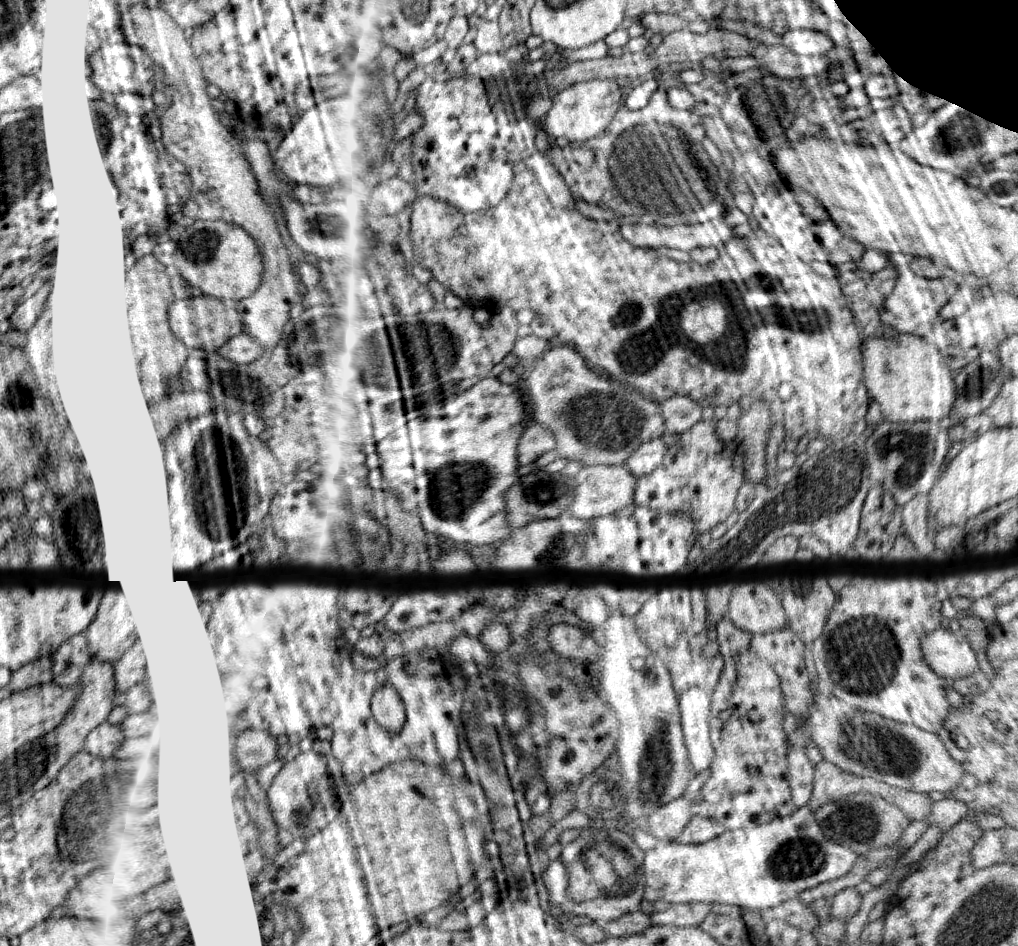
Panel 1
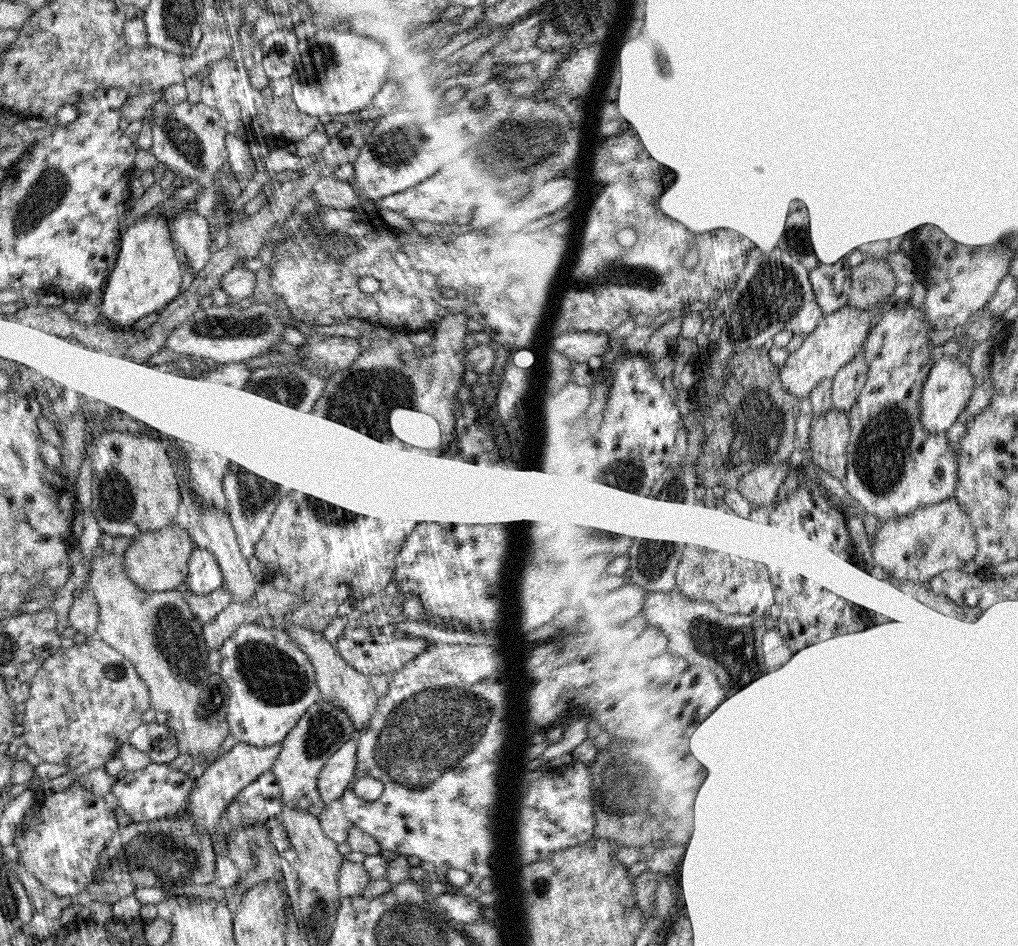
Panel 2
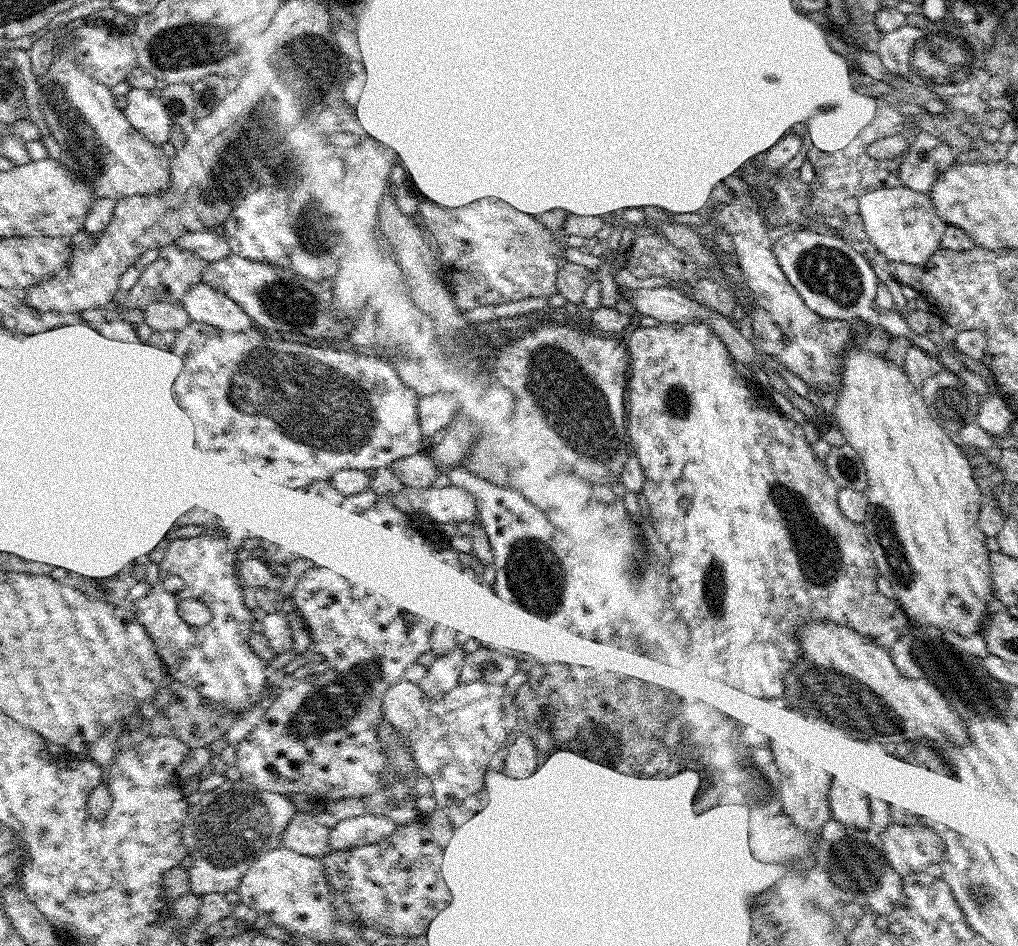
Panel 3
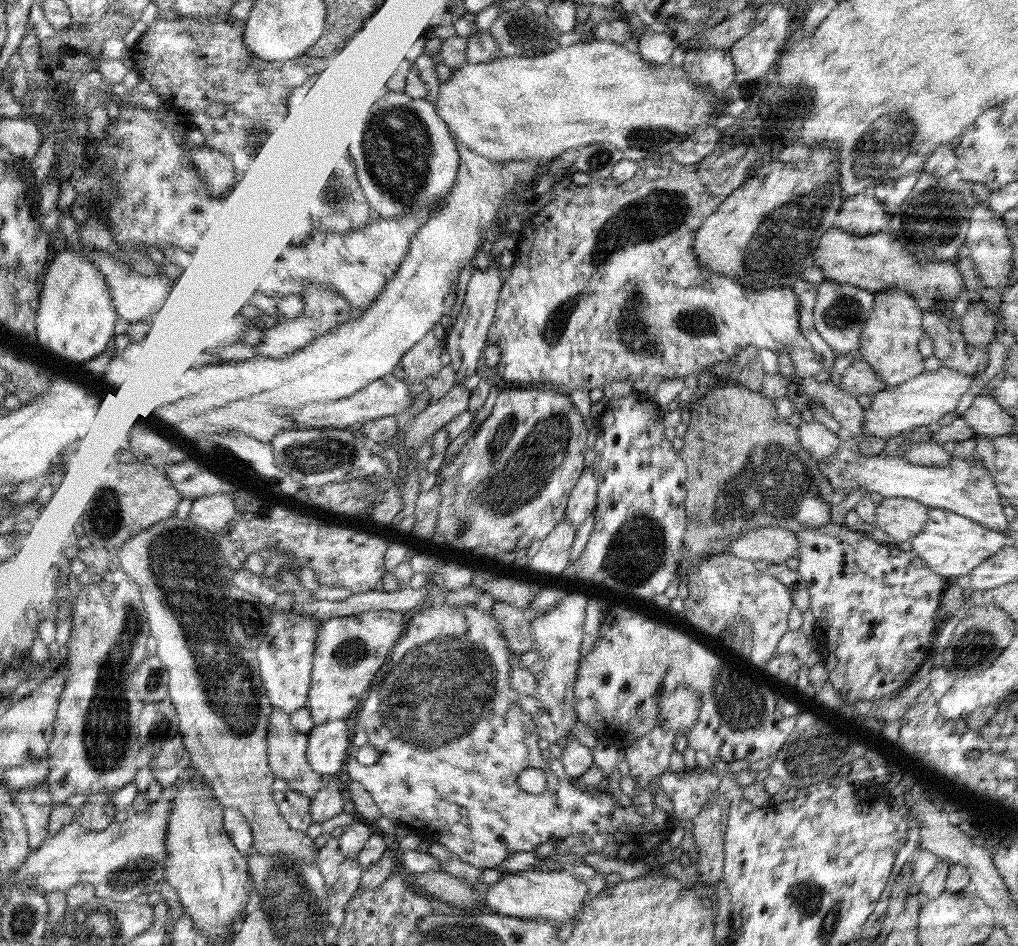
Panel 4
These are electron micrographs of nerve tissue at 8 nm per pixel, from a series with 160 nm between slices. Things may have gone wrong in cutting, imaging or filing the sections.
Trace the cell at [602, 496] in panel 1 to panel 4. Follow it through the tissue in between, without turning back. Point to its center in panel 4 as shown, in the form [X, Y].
[553, 555]

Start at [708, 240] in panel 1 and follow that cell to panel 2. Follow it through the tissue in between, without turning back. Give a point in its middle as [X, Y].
[550, 197]

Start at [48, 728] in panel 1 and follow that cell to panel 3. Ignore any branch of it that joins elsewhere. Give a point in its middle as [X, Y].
[17, 262]

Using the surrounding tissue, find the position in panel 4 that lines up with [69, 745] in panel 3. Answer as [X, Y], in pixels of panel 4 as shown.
[723, 924]

